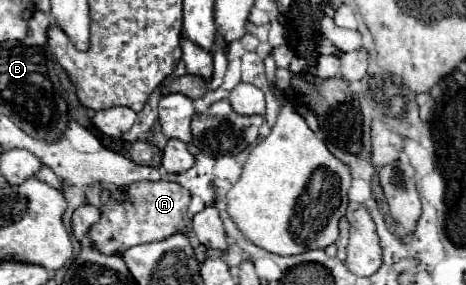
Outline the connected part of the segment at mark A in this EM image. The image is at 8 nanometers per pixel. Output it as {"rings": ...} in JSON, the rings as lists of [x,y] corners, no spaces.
{"rings":[[[137,181],[121,191],[121,195],[123,201],[117,201],[111,197],[109,189],[101,191],[101,219],[87,231],[93,249],[105,255],[123,255],[133,245],[163,241],[175,233],[183,233],[191,221],[187,209],[191,193],[175,181]]]}

